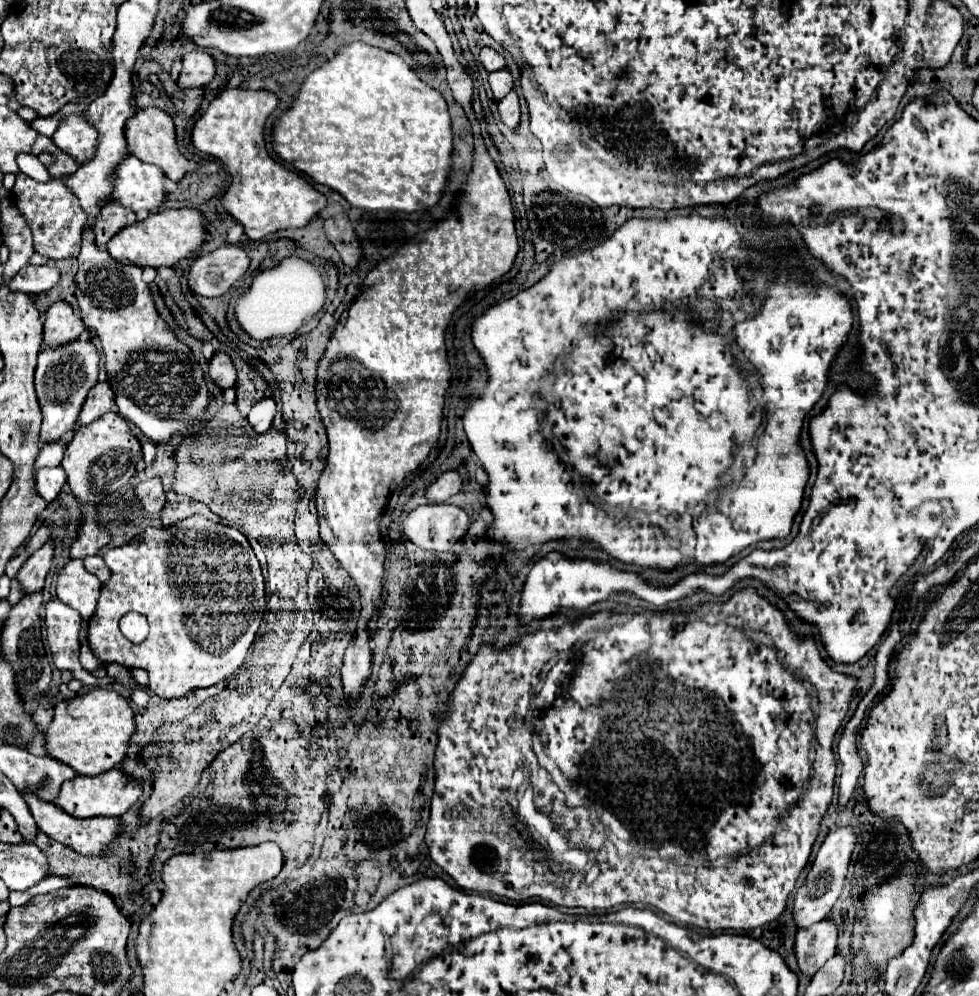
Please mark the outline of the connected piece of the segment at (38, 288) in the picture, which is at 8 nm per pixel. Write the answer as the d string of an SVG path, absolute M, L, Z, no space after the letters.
M26 266L22 272L10 280L12 292L26 292L26 294L40 294L50 290L60 280L60 272L56 266Z

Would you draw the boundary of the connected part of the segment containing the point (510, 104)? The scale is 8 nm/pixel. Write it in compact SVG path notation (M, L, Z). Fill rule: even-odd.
M516 90L508 92L508 96L504 96L498 102L498 110L500 110L500 118L508 128L516 128L520 124L520 100Z

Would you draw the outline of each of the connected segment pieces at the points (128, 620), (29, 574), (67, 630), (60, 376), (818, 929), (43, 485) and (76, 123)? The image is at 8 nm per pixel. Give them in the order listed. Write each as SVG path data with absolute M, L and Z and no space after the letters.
M130 611L121 618L120 630L128 640L140 642L148 636L148 620L142 614Z
M50 538L40 550L36 550L20 568L18 572L18 582L24 588L24 594L38 592L44 588L44 578L54 564L54 540Z
M58 598L46 604L44 612L46 620L46 638L52 652L54 666L58 670L80 670L78 654L80 654L80 622L82 618L74 608L60 602Z
M82 334L80 338L56 348L44 346L44 350L38 354L38 366L34 374L36 398L42 410L40 444L62 442L74 432L82 404L86 402L88 392L98 382L98 372L100 372L100 354L88 334Z
M824 918L810 928L802 928L796 934L794 952L800 964L800 970L806 976L814 976L830 956L836 954L838 924L832 918Z
M44 468L38 472L36 476L36 490L38 494L46 500L46 502L52 502L60 490L64 488L64 482L66 482L66 472L64 468Z
M68 116L60 122L52 140L60 150L64 150L78 164L82 164L94 156L96 130L86 122L84 116Z

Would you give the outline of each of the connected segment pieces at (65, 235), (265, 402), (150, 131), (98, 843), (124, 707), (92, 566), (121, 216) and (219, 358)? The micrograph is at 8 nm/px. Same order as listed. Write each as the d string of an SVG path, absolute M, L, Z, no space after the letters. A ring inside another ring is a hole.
M24 172L16 174L16 184L12 190L12 198L18 210L26 216L30 230L34 234L34 250L52 260L62 260L70 256L78 256L80 252L80 232L86 220L76 194L66 186L66 180L50 178L48 182L36 182Z
M266 396L252 406L252 410L248 414L248 422L252 424L252 428L256 432L266 432L272 426L274 414L276 414L276 400Z
M142 108L142 110L138 110L126 122L126 140L128 140L130 154L140 158L142 162L160 166L164 170L164 174L170 180L174 180L174 182L180 182L188 172L200 170L198 162L184 158L182 152L178 150L178 146L176 146L176 132L174 132L174 120L172 120L172 116L168 112L164 112L160 108Z
M26 796L26 802L28 802L30 812L34 814L34 820L36 820L36 824L42 832L46 832L56 842L70 846L74 852L84 854L84 856L96 856L96 858L104 856L104 858L108 858L112 854L112 844L116 842L116 838L124 830L124 824L120 822L120 818L114 818L114 816L74 818L74 816L66 814L62 808L58 808L56 804L42 804L42 800L34 800L34 796Z
M96 688L90 692L80 692L68 700L62 700L54 708L54 720L50 728L46 730L46 748L48 756L54 760L60 760L74 768L82 776L98 776L114 766L120 766L126 758L126 752L130 748L132 736L136 734L136 712L132 710L132 704L128 698L122 698L114 690Z
M88 556L88 558L84 558L84 568L90 574L96 574L100 580L108 580L110 578L110 568L104 564L102 556Z
M108 202L98 218L96 224L96 240L98 240L98 248L106 248L106 244L110 242L110 238L114 238L122 228L126 228L126 224L134 224L136 222L136 214L130 212L130 208L124 208L120 202Z
M216 352L210 360L210 376L220 388L230 388L236 382L236 368L226 352Z

